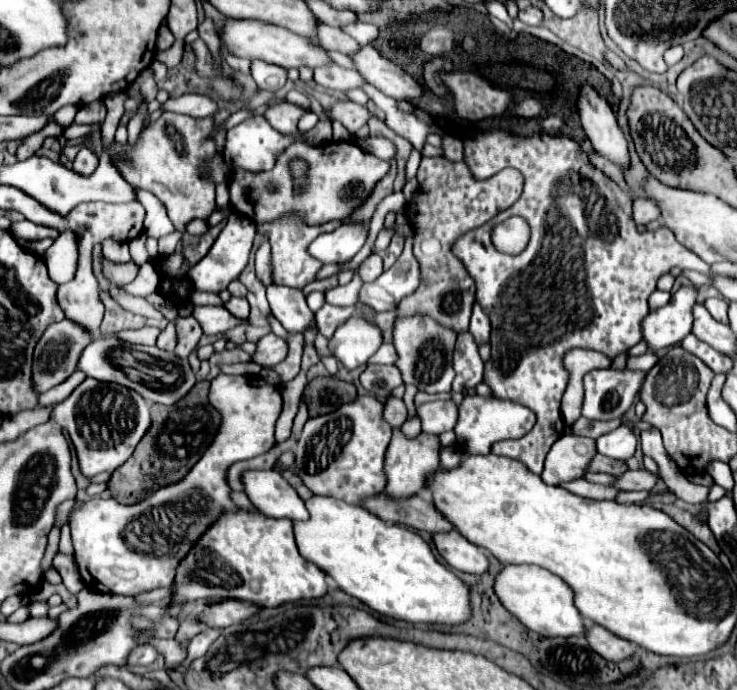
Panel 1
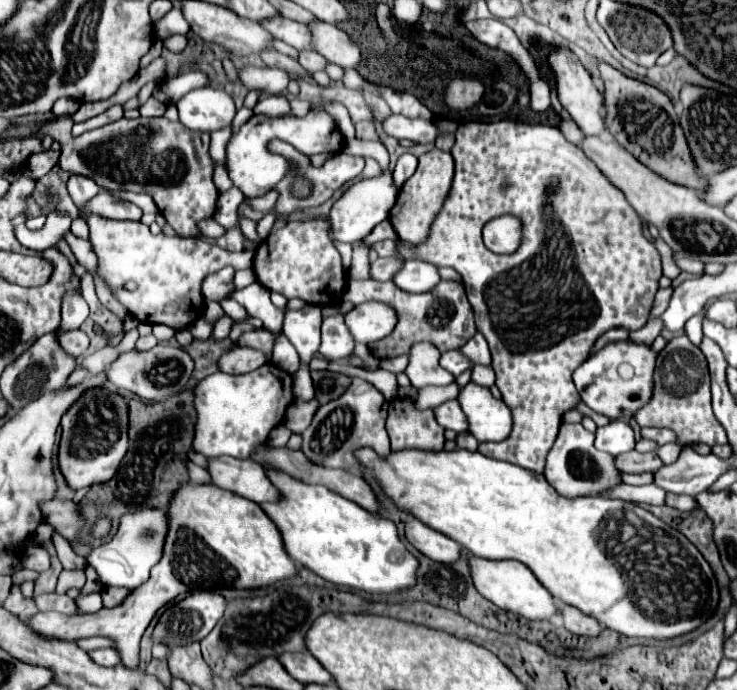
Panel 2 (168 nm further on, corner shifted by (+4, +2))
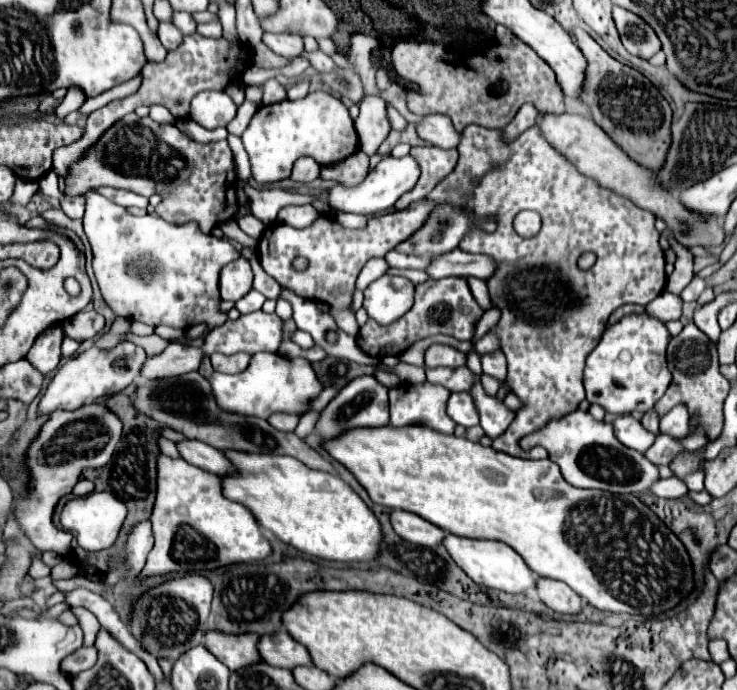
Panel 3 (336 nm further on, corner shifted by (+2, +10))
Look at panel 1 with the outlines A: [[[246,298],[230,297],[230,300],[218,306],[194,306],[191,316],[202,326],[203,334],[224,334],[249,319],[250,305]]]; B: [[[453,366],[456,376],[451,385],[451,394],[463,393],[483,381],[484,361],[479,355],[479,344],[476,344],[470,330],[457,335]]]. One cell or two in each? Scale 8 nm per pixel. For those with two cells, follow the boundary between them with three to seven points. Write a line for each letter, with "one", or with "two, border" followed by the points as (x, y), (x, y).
A: two, border (223, 304), (233, 316), (244, 321)
B: one

